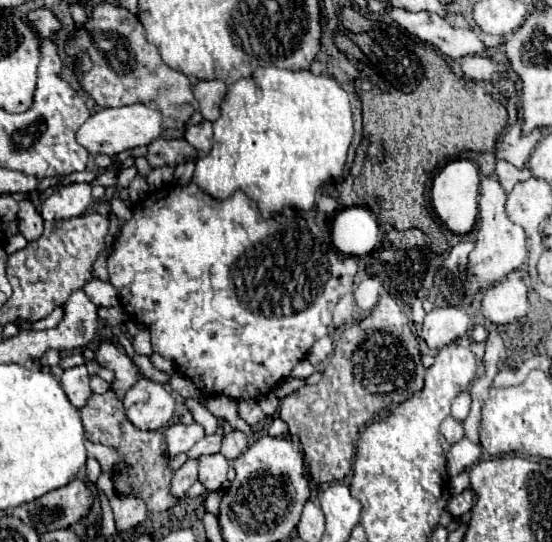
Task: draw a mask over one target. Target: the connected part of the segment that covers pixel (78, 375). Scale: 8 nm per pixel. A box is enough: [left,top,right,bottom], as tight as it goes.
[60,365,92,407]

